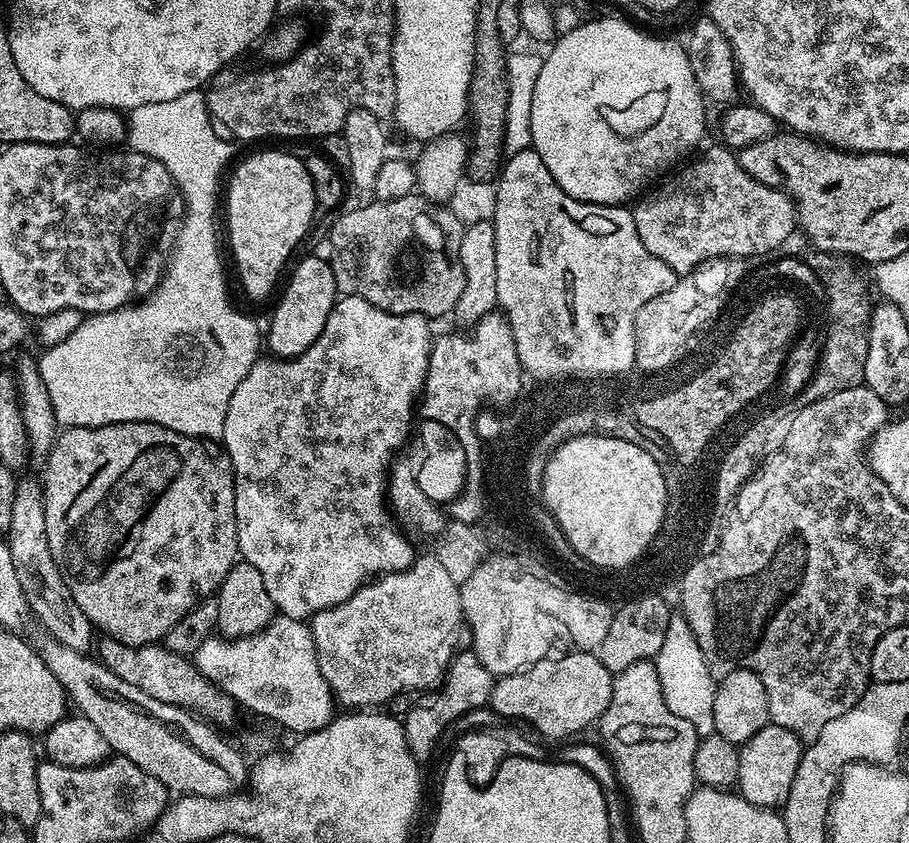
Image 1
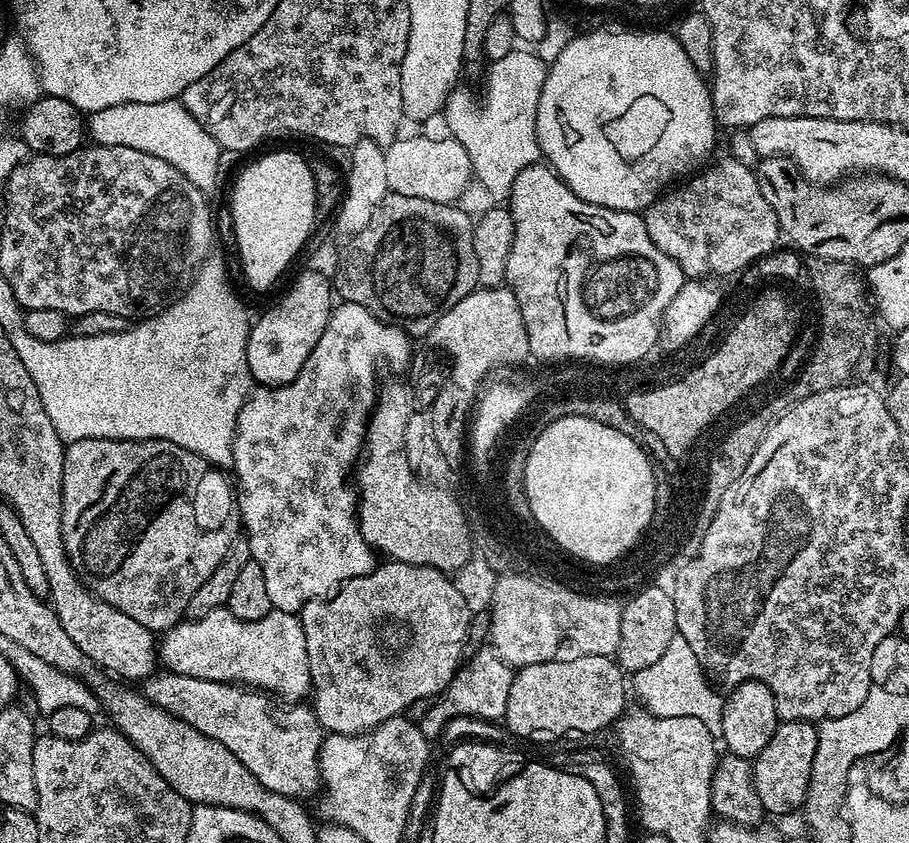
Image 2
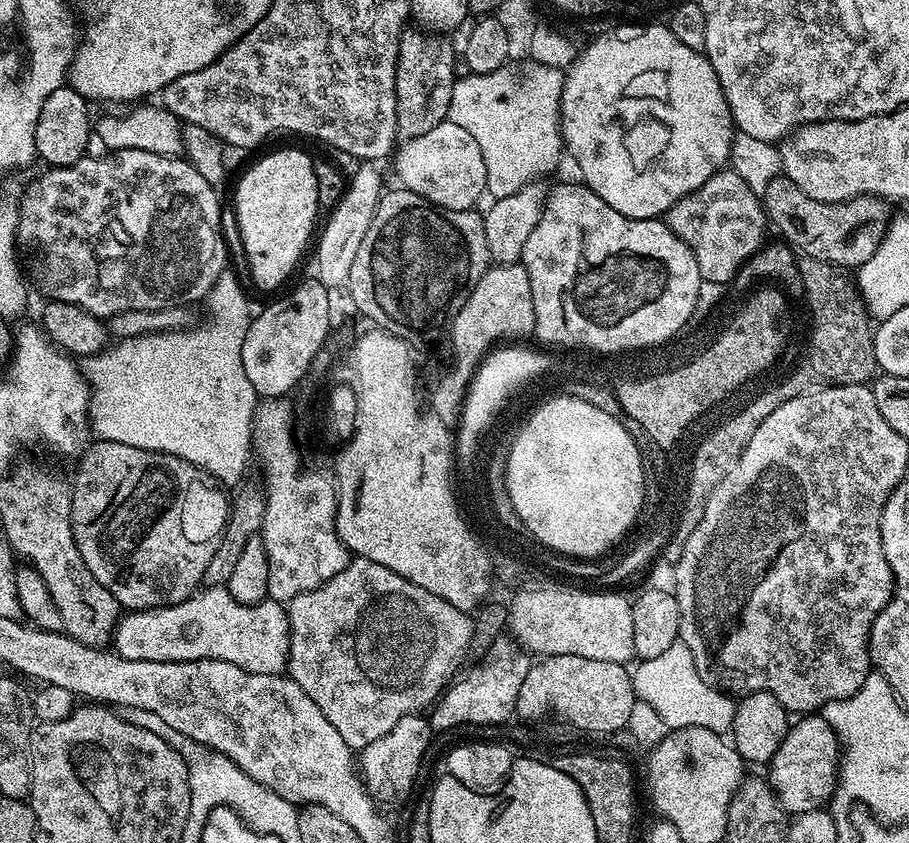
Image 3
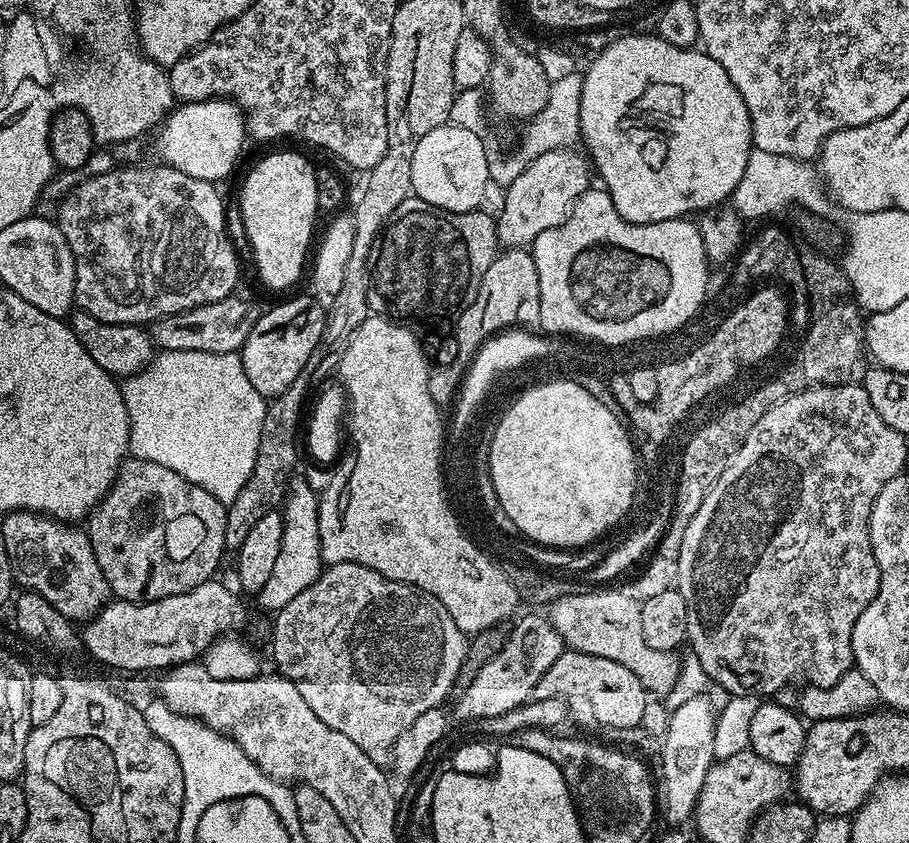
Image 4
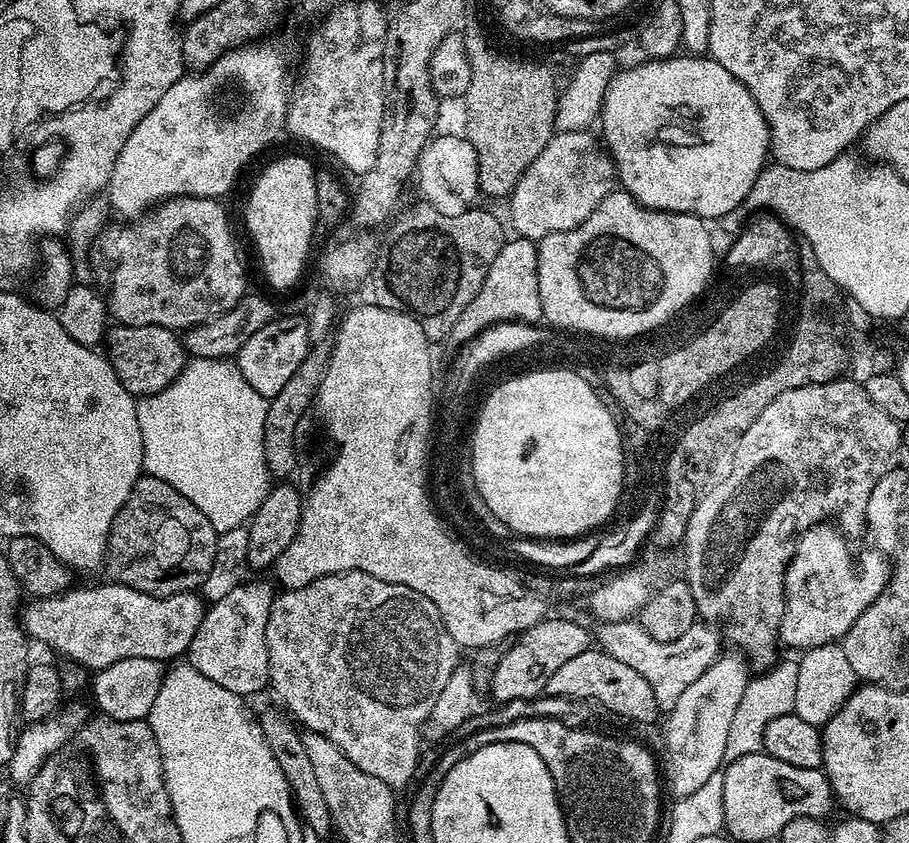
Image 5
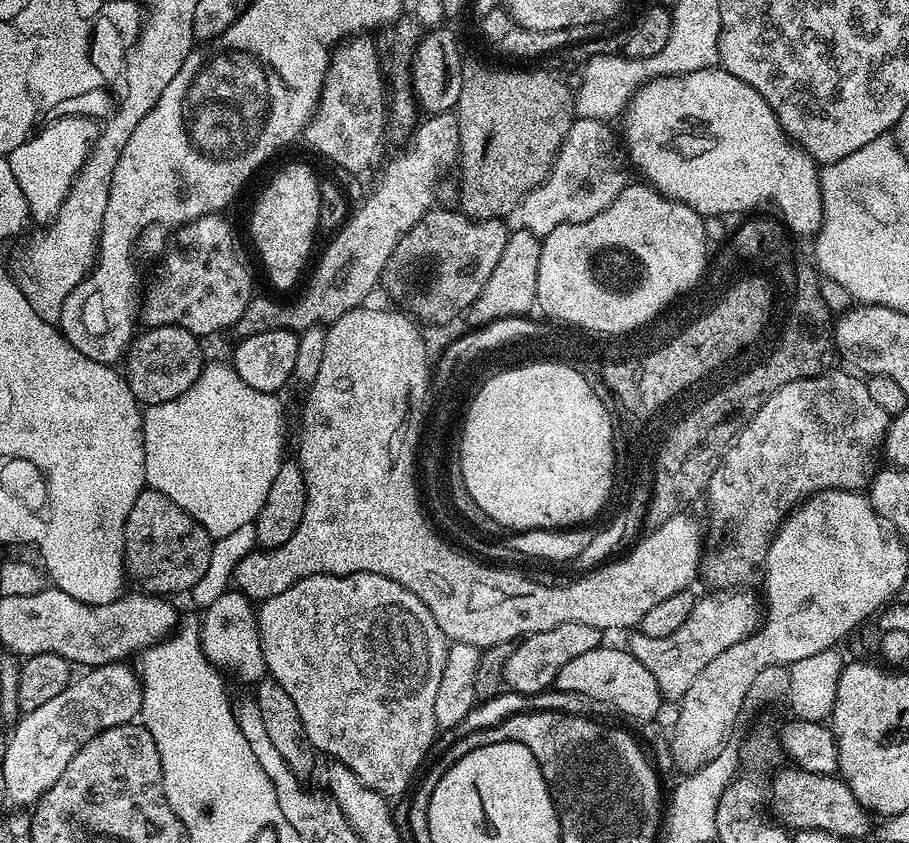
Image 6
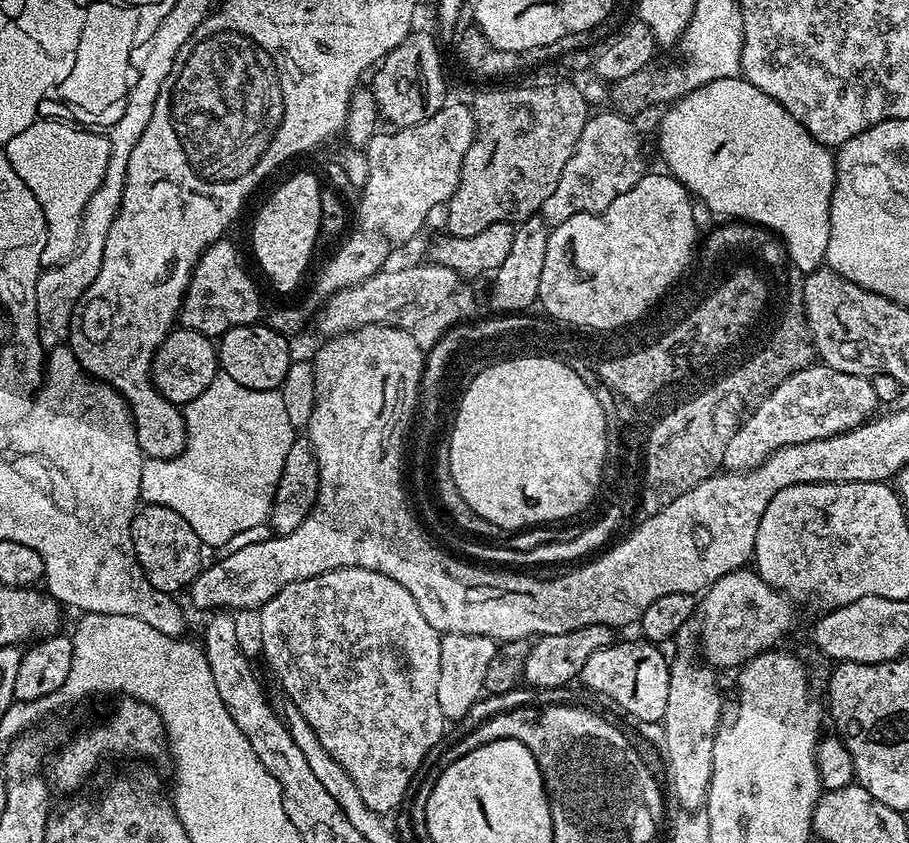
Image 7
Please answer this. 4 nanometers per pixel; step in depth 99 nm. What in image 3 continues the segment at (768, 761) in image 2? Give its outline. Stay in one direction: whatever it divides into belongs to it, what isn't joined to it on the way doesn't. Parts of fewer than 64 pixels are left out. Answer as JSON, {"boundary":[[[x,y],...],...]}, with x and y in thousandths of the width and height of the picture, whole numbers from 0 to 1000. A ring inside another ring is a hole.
{"boundary":[[[889,847],[870,860],[857,892],[847,903],[843,917],[847,934],[858,949],[864,964],[879,966],[900,962],[914,950],[920,941],[922,917],[926,905],[926,884],[920,868],[905,848]]]}

